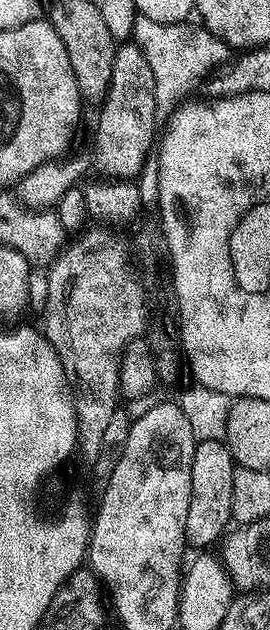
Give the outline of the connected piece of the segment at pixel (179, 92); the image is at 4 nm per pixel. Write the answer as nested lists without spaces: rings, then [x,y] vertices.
[[[141,16],[135,20],[132,38],[148,56],[148,64],[152,67],[152,76],[156,80],[156,116],[160,120],[169,119],[175,109],[189,99],[186,97],[197,88],[198,81],[200,86],[215,68],[229,63],[232,58],[231,47],[209,30],[197,28],[189,34],[185,28],[182,24],[160,24]]]

